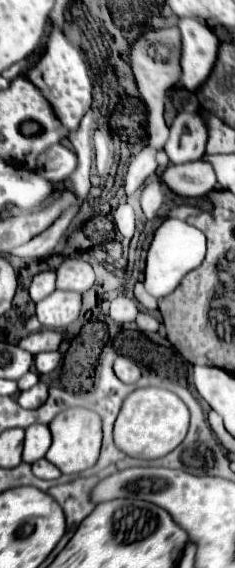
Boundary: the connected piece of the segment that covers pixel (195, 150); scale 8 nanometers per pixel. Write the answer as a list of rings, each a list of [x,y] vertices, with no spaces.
[[[199,110],[179,112],[171,124],[171,136],[165,144],[165,152],[171,164],[185,164],[199,160],[205,154],[207,126]]]

